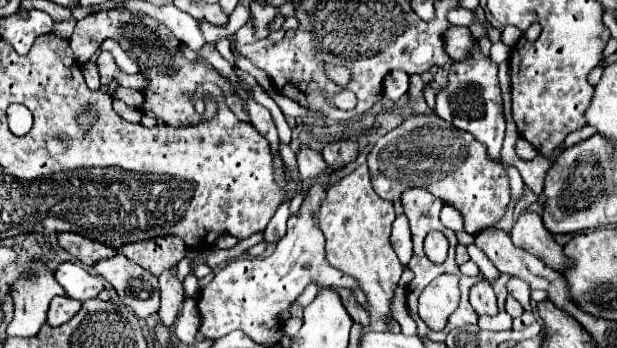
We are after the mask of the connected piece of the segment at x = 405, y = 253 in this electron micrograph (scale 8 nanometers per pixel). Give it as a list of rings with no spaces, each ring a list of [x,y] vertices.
[[[404,214],[394,220],[390,242],[392,242],[392,248],[396,250],[400,262],[408,264],[412,258],[412,240],[410,240],[410,224]]]

